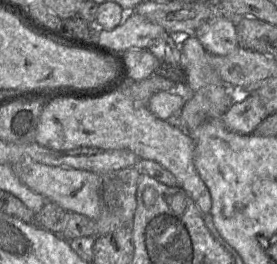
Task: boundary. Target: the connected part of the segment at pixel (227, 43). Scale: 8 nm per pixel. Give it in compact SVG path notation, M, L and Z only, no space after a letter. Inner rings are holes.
M219 16L202 24L194 35L208 53L228 55L240 46L236 19L238 18Z

